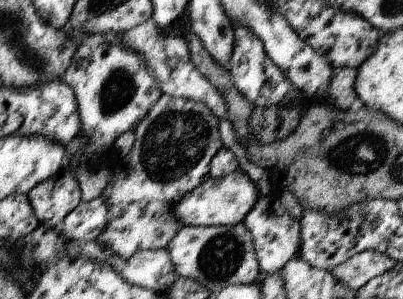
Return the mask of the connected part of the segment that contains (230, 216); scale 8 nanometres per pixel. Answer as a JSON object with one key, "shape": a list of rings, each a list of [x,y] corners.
{"shape":[[[239,168],[225,177],[208,177],[200,186],[184,195],[172,208],[182,227],[228,226],[241,223],[258,201],[259,194],[248,174]]]}

